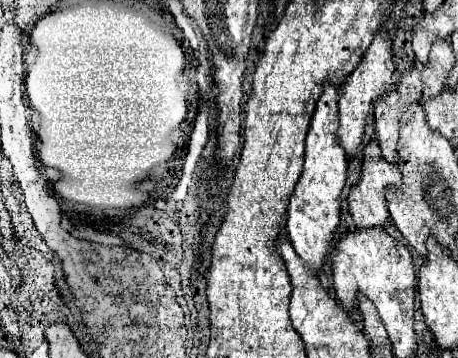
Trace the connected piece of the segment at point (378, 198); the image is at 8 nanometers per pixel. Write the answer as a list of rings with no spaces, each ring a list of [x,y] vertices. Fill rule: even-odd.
[[[373,139],[369,145],[363,147],[363,163],[361,163],[361,179],[355,185],[355,189],[349,191],[347,201],[349,201],[349,211],[355,219],[355,225],[359,229],[365,227],[381,227],[385,225],[385,221],[389,219],[389,211],[387,211],[387,201],[385,201],[385,187],[387,185],[399,185],[401,181],[401,171],[397,165],[391,165],[383,159],[381,149],[377,145],[377,141]]]

